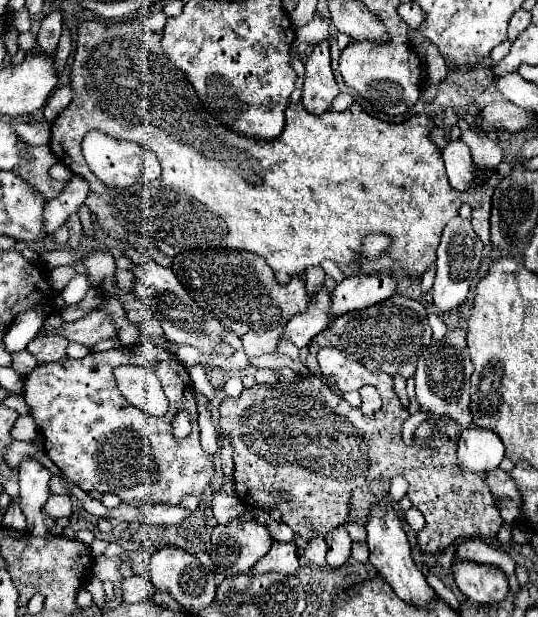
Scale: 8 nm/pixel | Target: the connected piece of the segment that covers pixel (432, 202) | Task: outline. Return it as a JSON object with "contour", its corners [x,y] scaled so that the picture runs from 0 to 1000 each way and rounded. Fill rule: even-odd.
{"contour":[[[251,28],[243,34],[225,34],[225,37],[210,37],[210,41],[191,41],[184,34],[154,34],[147,44],[147,60],[143,60],[143,86],[136,92],[136,109],[132,109],[132,147],[136,147],[136,160],[128,167],[128,173],[99,196],[95,203],[95,245],[99,251],[121,264],[139,284],[154,287],[165,297],[165,316],[158,323],[158,329],[165,332],[169,345],[177,348],[184,368],[197,378],[206,379],[221,371],[221,391],[236,391],[240,397],[281,397],[281,335],[247,335],[243,316],[236,316],[236,310],[206,310],[199,306],[162,271],[154,251],[151,251],[151,229],[158,222],[162,212],[184,209],[195,212],[199,219],[221,222],[221,212],[232,212],[232,225],[240,229],[255,229],[258,235],[281,241],[296,264],[299,264],[299,287],[288,290],[281,297],[281,310],[288,310],[288,323],[303,323],[303,410],[314,417],[325,417],[329,410],[340,410],[340,404],[351,400],[429,400],[429,404],[459,404],[467,410],[478,410],[485,417],[493,417],[493,423],[500,426],[500,433],[507,436],[511,449],[519,459],[533,459],[545,446],[559,446],[567,442],[567,436],[574,429],[593,429],[600,420],[615,420],[623,426],[652,426],[660,420],[671,417],[671,391],[678,381],[686,378],[716,378],[719,384],[727,384],[727,397],[723,407],[716,413],[727,413],[730,423],[742,423],[757,442],[764,449],[783,449],[809,423],[809,407],[820,387],[820,374],[831,365],[831,358],[838,352],[849,348],[849,339],[857,335],[857,329],[872,329],[879,339],[879,361],[883,361],[883,378],[890,378],[894,391],[905,394],[909,391],[909,342],[913,342],[913,316],[916,306],[924,303],[924,297],[935,290],[924,277],[916,274],[890,274],[887,290],[879,297],[879,303],[864,313],[846,310],[827,284],[827,267],[823,267],[823,254],[820,254],[820,241],[797,225],[797,216],[805,209],[805,196],[794,186],[768,186],[764,193],[749,196],[749,199],[719,199],[708,196],[701,190],[690,190],[686,183],[678,183],[671,177],[671,170],[664,164],[656,164],[641,180],[619,180],[608,177],[600,186],[582,186],[571,177],[563,177],[559,167],[552,170],[537,170],[530,180],[530,206],[526,216],[519,219],[519,225],[511,229],[467,229],[463,222],[444,222],[444,216],[429,216],[422,206],[407,203],[407,196],[400,196],[400,190],[392,190],[385,183],[385,173],[374,170],[359,138],[348,131],[344,118],[336,112],[325,112],[325,105],[318,105],[318,99],[310,99],[310,89],[303,86],[299,73],[296,73],[299,53],[284,53],[270,44],[266,28]]]}

